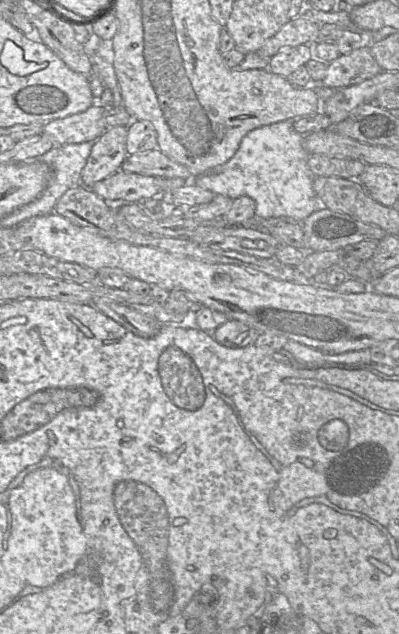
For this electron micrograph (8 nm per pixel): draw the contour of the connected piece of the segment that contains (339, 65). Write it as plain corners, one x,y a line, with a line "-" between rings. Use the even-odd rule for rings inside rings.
364,43
359,49
356,49
347,55
340,55
335,60
330,62
327,68
326,76
321,84
314,85
322,85
324,88
337,90
359,84
374,77
380,72
382,72
382,69
373,57
370,45
368,43

